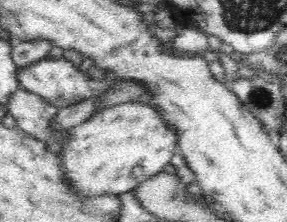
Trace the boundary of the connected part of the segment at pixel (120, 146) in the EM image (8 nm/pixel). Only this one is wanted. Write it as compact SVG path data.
M121 103L115 105L115 107L107 107L107 109L97 110L97 113L93 115L90 119L87 119L84 123L81 123L78 127L73 127L70 130L70 139L67 144L63 145L62 153L59 154L62 157L62 165L64 173L66 173L67 182L83 196L98 196L105 194L124 194L130 192L135 186L143 183L146 179L153 178L158 175L161 171L164 171L167 165L171 164L171 158L173 154L177 152L177 143L179 137L175 129L170 129L168 123L163 120L162 114L153 104L144 105L143 103Z

